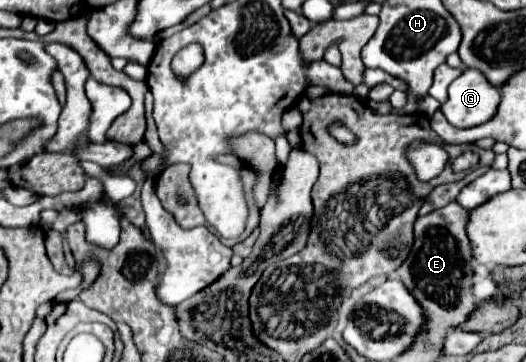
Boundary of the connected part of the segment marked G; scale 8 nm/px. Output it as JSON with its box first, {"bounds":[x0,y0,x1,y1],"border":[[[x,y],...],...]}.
{"bounds":[442,68,500,128],"border":[[[464,68],[460,78],[450,86],[450,98],[442,104],[442,112],[452,126],[472,128],[484,124],[496,114],[500,90],[494,88],[476,68]]]}

